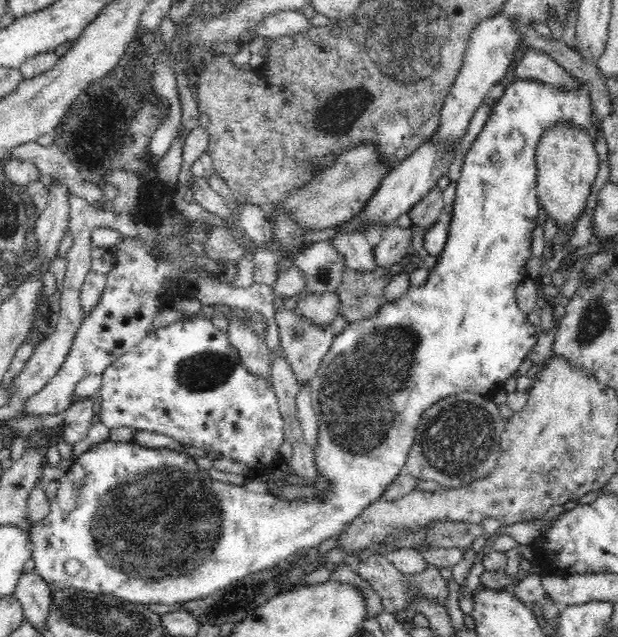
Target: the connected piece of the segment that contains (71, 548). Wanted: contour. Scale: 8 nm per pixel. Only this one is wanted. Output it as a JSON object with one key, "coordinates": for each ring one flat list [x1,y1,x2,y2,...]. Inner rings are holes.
{"coordinates":[[576,77,574,78,577,83,581,84,577,90,562,90,556,86,548,86,540,80,528,78,510,78,507,80,504,93,495,101,496,105,491,107,492,113,490,113,485,126,465,155,460,177,457,181,456,197,452,206,447,238,443,245,444,249,437,256,436,265,429,270,426,283,417,287,410,285,406,293,400,298,382,305,376,315,348,323,344,331,335,337,330,351,322,360,316,377,310,381,309,385,311,402,319,423,318,446,314,450,315,459,318,466,318,476,325,477,330,481,330,487,327,490,318,491,320,495,303,500,288,500,278,494,273,496,270,493,256,493,246,489,245,485,238,486,237,484,214,480,206,470,196,465,194,457,184,452,140,447,140,445,132,442,119,443,109,439,105,440,98,445,92,445,86,453,72,459,73,462,68,466,65,474,58,479,59,488,56,495,51,498,51,508,48,515,42,521,33,523,29,531,31,543,33,543,31,558,34,560,35,571,48,584,51,592,76,588,76,590,108,595,114,599,118,598,138,604,184,604,188,601,213,595,216,591,236,583,239,579,244,579,251,573,258,573,267,567,283,565,286,559,299,549,318,547,322,541,326,541,332,535,338,535,371,504,371,501,380,499,382,493,386,491,387,485,396,479,400,469,406,465,408,453,414,445,416,427,419,426,418,422,424,410,427,410,433,403,439,402,440,399,450,397,450,395,469,392,475,395,493,397,498,391,504,389,506,381,512,376,517,376,520,363,538,343,538,338,543,335,543,329,536,329,532,323,528,322,527,314,521,311,516,299,518,283,528,278,526,263,533,254,532,233,534,233,534,227,537,225,538,209,540,209,538,190,536,190,536,147,538,147,538,141,546,129,550,129,552,125,556,125,560,121,565,121,588,132,592,127,590,118,593,115,593,102,590,98,590,92,584,86,585,83,581,83,580,79],[70,559,76,559,81,563,81,569,75,575,68,575,64,570,66,561,70,561]]}

